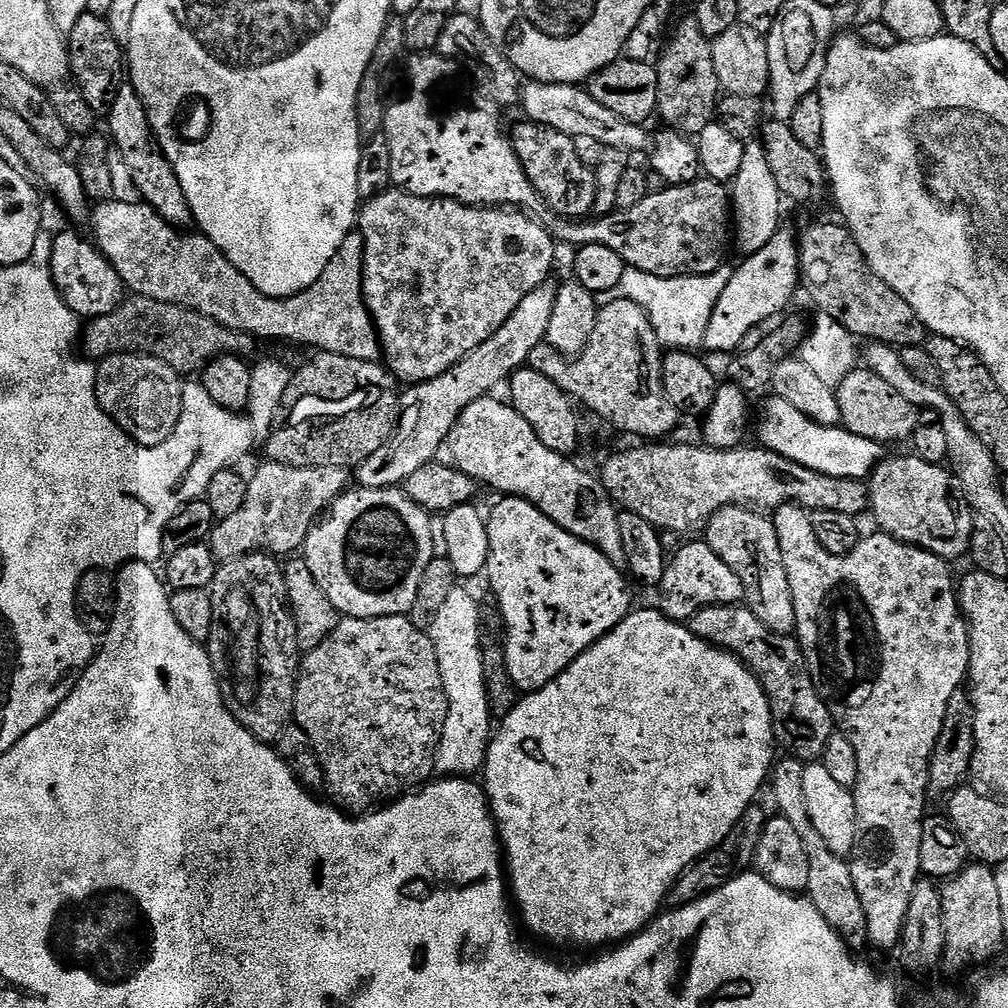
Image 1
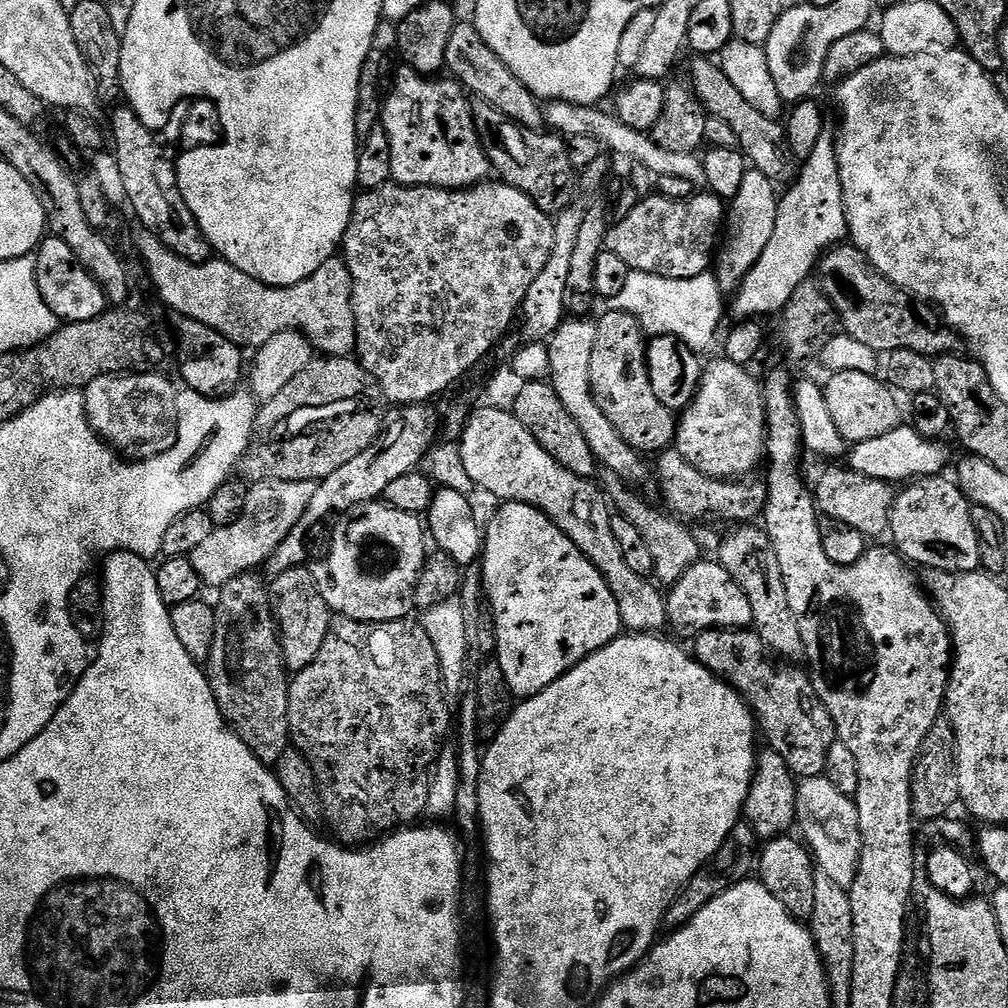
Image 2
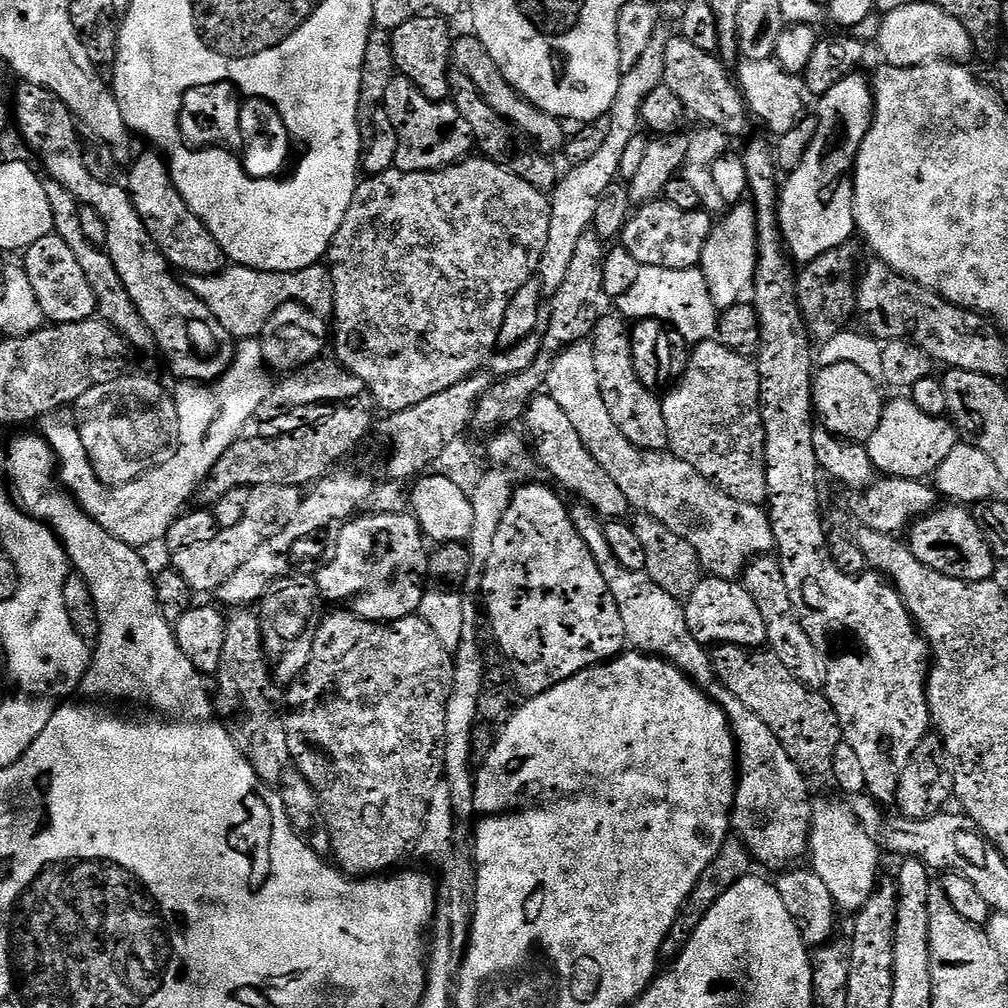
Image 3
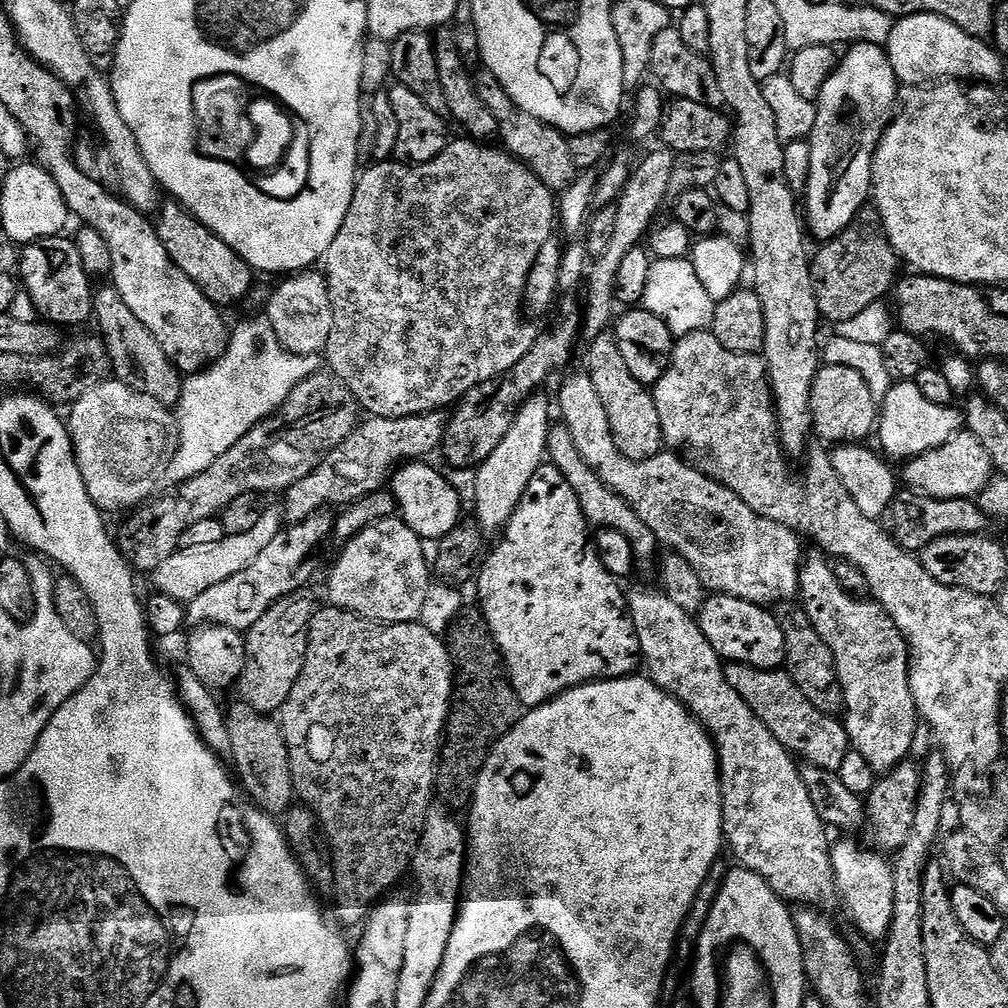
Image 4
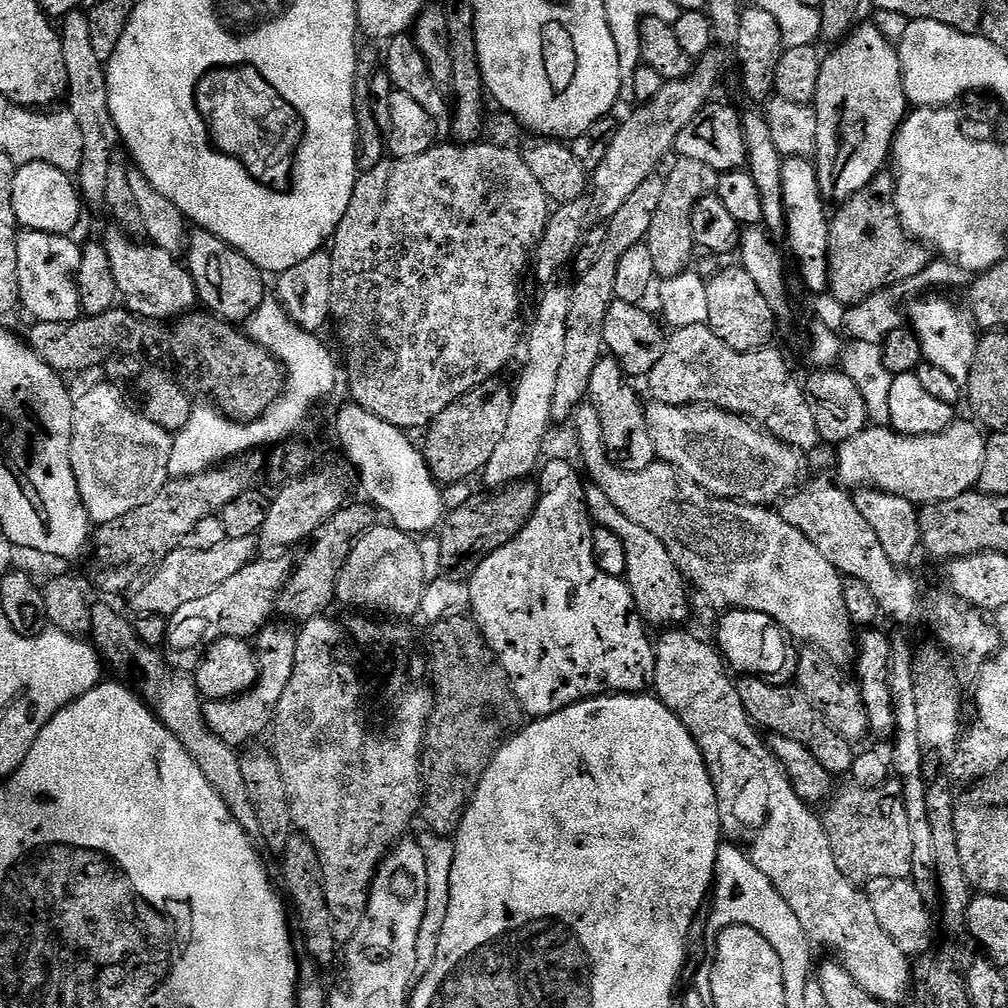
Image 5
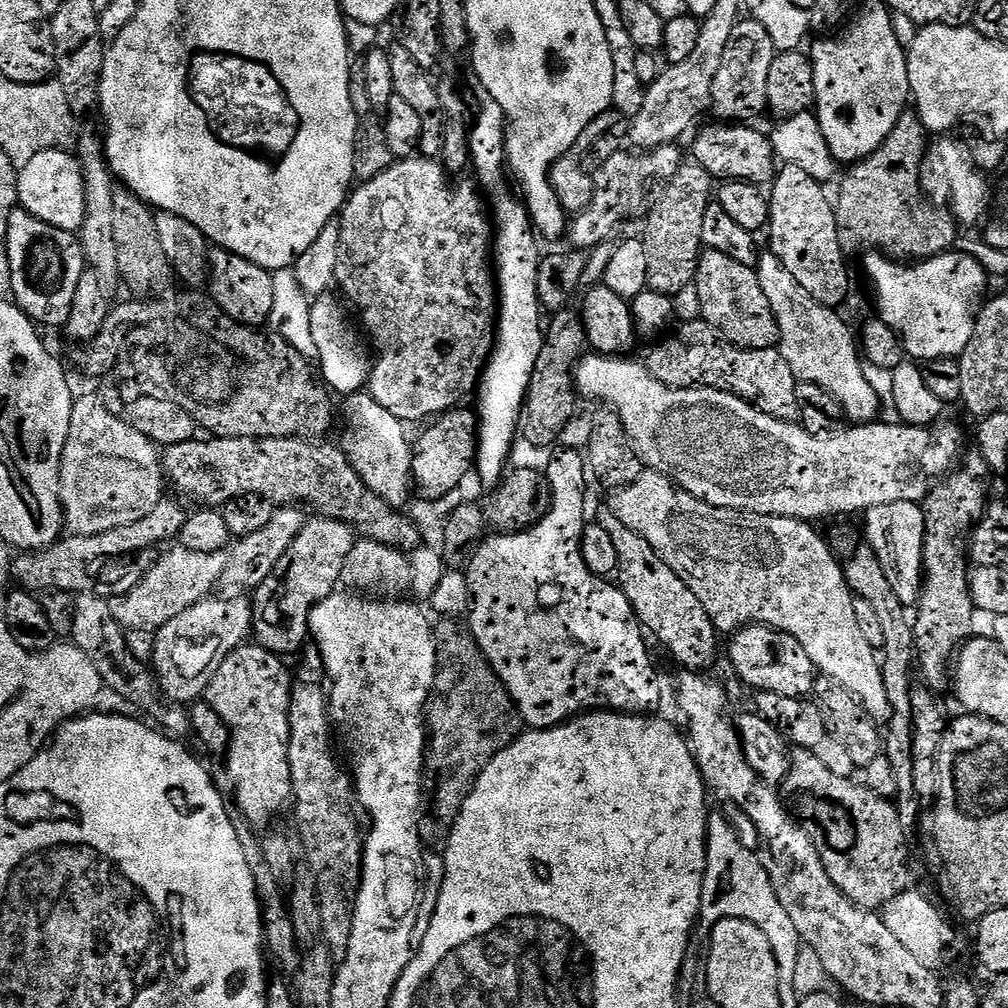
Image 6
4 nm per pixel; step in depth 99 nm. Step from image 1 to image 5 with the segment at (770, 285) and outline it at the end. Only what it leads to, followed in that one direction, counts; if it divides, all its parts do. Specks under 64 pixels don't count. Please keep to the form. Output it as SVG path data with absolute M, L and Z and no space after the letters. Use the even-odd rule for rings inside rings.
M857 27L847 38L839 41L832 53L825 55L820 61L818 74L818 90L814 107L818 118L818 142L814 163L820 193L825 201L839 206L849 200L858 190L866 187L874 177L885 171L892 151L892 142L896 131L904 123L904 117L910 111L910 105L904 93L902 70L900 69L900 54L897 45L886 39L879 28Z

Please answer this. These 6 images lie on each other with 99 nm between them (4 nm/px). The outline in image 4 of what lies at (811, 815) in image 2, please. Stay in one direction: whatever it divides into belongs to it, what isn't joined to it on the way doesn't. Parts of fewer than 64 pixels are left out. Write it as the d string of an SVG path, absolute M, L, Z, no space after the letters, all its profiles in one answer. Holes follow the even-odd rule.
M840 838L831 845L832 869L836 875L836 890L839 899L844 900L848 912L857 926L872 940L883 941L891 926L894 914L894 874L892 865L880 852L865 850L855 844L855 839Z

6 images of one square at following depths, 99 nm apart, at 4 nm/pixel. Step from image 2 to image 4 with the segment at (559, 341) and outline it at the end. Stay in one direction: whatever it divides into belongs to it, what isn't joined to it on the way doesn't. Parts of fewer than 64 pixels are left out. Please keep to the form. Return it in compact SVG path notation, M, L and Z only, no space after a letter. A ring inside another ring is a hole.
M583 375L572 376L561 386L559 419L568 427L570 434L574 434L574 446L578 446L578 452L586 458L594 474L617 492L631 506L634 514L650 526L650 530L654 530L657 541L663 547L665 544L665 549L675 550L690 562L709 593L742 598L761 606L776 606L772 604L780 604L783 600L795 601L800 587L801 537L792 529L759 516L738 498L738 494L713 480L711 475L704 473L703 476L686 461L671 456L676 455L671 451L659 452L654 458L645 460L628 458L616 445L610 430L610 418L606 418L606 406L602 406L602 398L598 398L598 390L594 390L591 375Z

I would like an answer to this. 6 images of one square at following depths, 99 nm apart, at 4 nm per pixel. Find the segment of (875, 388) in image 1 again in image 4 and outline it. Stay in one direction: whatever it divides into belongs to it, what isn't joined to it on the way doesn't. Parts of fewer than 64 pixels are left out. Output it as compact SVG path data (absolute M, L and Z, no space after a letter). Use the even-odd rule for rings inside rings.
M825 363L821 367L810 390L810 410L815 435L829 440L824 442L832 446L867 441L867 436L878 428L878 403L870 394L865 379L850 366Z

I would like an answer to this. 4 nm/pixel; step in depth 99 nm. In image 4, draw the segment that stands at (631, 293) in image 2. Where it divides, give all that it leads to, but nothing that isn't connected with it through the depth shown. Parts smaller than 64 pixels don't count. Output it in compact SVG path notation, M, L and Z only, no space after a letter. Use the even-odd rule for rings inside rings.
M653 259L650 266L650 279L646 281L646 294L642 306L650 314L658 314L658 318L662 318L662 322L666 322L666 326L670 326L673 336L679 338L691 332L711 329L717 301L712 300L710 294L702 286L691 259Z

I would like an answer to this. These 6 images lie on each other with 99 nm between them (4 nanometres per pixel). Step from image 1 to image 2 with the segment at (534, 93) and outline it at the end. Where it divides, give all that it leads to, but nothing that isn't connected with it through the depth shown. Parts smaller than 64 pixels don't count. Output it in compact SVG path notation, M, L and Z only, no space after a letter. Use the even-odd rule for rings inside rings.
M553 100L544 108L545 125L553 133L565 138L577 136L580 140L597 140L604 149L613 157L621 156L624 160L637 160L648 172L653 172L653 177L666 179L685 179L695 186L706 185L706 170L704 161L695 152L674 152L662 150L658 142L654 142L647 132L639 132L626 126L615 114L603 112L603 107L589 106L587 104L571 104L561 100Z

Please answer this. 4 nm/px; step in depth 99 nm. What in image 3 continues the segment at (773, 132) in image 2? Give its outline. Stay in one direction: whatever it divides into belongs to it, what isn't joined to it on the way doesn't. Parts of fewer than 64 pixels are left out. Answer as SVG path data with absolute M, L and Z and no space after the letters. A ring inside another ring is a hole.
M679 34L673 35L666 44L666 70L663 87L674 90L674 98L689 113L692 112L705 125L720 128L729 138L747 137L750 113L744 101L744 93L740 91L737 81L728 74L719 55L698 50L691 42Z

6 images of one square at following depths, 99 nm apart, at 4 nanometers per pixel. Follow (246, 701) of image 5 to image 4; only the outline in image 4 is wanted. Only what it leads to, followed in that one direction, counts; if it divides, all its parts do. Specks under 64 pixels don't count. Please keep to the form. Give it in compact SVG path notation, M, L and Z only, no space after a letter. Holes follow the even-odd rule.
M289 591L288 595L274 602L274 606L270 606L270 610L266 610L266 614L262 614L262 618L258 618L244 636L244 673L239 678L238 689L244 695L241 697L260 713L279 713L286 698L290 698L290 690L294 690L298 682L304 655L308 652L308 624L318 610L318 603L310 593L296 591Z

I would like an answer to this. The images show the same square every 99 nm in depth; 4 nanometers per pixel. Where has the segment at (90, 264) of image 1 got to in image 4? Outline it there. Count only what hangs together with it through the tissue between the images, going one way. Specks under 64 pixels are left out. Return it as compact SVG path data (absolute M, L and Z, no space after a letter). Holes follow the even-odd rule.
M67 235L47 236L45 240L36 240L32 244L23 245L18 256L18 276L22 281L22 288L32 300L35 315L41 321L50 324L65 326L64 324L84 324L92 316L92 284L87 270L84 268L84 260L76 249L75 239Z

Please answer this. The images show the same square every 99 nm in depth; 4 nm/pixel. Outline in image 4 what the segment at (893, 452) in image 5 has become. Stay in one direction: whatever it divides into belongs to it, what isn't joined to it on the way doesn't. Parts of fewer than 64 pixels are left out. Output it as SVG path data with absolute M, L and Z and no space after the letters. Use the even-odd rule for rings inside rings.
M967 430L959 432L942 446L932 448L929 452L921 452L909 459L904 468L904 476L913 489L919 490L925 496L933 496L939 500L946 498L962 498L971 500L979 497L986 482L994 475L992 455Z

